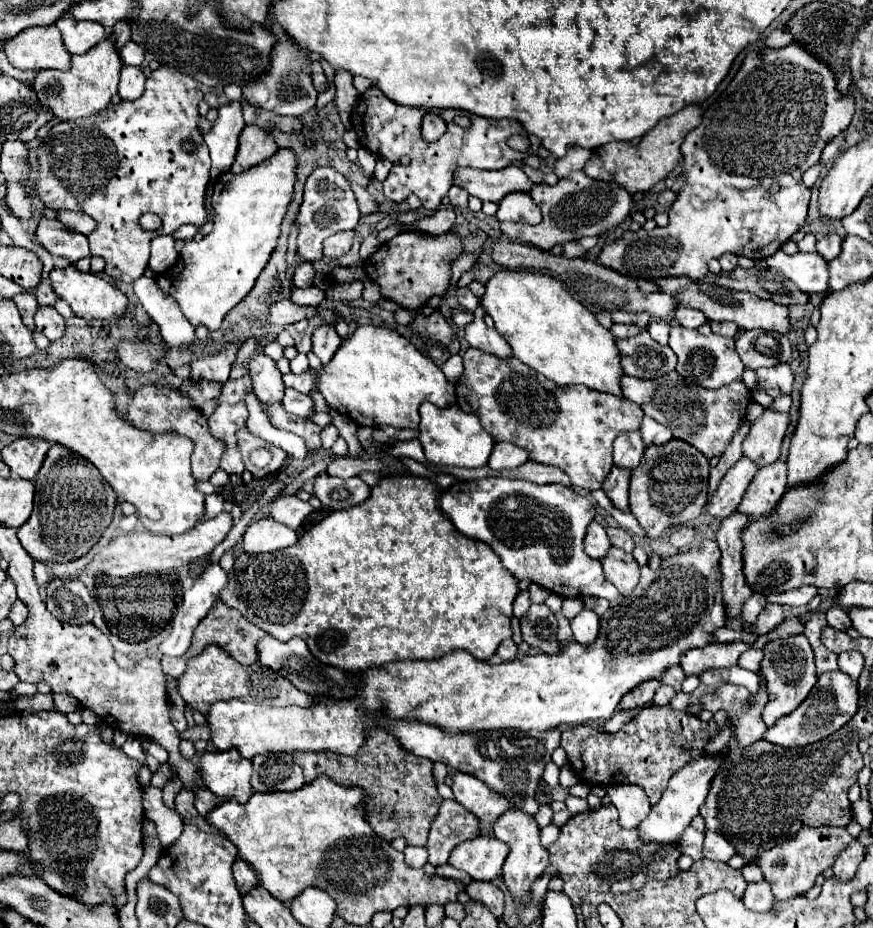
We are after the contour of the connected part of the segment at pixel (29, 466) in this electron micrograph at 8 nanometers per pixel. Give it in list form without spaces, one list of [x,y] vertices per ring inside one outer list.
[[[19,438],[19,440],[13,440],[9,446],[5,446],[1,456],[3,456],[3,462],[11,468],[13,476],[35,480],[49,448],[51,444],[47,440]]]

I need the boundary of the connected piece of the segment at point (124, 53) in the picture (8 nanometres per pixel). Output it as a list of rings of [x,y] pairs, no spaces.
[[[127,42],[121,50],[121,60],[125,66],[141,66],[143,64],[143,50],[135,42]]]

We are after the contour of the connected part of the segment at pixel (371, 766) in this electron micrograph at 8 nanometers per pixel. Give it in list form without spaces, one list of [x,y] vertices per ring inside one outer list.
[[[373,730],[359,750],[357,756],[347,758],[335,752],[299,752],[293,754],[295,762],[303,768],[303,776],[307,782],[315,780],[317,776],[329,776],[333,782],[343,786],[359,786],[369,796],[369,824],[387,840],[405,838],[407,844],[425,846],[427,832],[431,822],[437,816],[437,808],[441,804],[441,796],[435,788],[435,780],[431,776],[433,762],[429,758],[413,756],[405,748],[401,748],[399,740],[387,730]]]

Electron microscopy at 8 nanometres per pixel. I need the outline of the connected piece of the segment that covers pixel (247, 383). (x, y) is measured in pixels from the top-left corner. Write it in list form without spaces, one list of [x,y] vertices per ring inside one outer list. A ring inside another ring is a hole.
[[[243,376],[243,378],[237,378],[237,380],[227,380],[221,388],[221,394],[215,398],[217,406],[219,404],[237,404],[237,402],[241,402],[245,390],[249,390],[249,388],[251,388],[251,378],[249,376]]]

